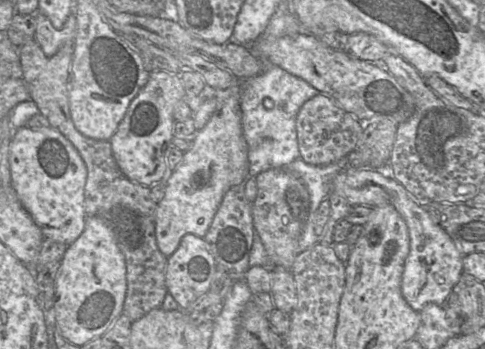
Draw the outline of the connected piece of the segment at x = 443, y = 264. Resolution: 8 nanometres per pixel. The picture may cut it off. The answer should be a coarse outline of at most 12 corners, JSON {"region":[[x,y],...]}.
{"region":[[347,167],[332,191],[351,206],[393,206],[410,251],[401,292],[420,312],[445,304],[464,255],[384,170]]}

